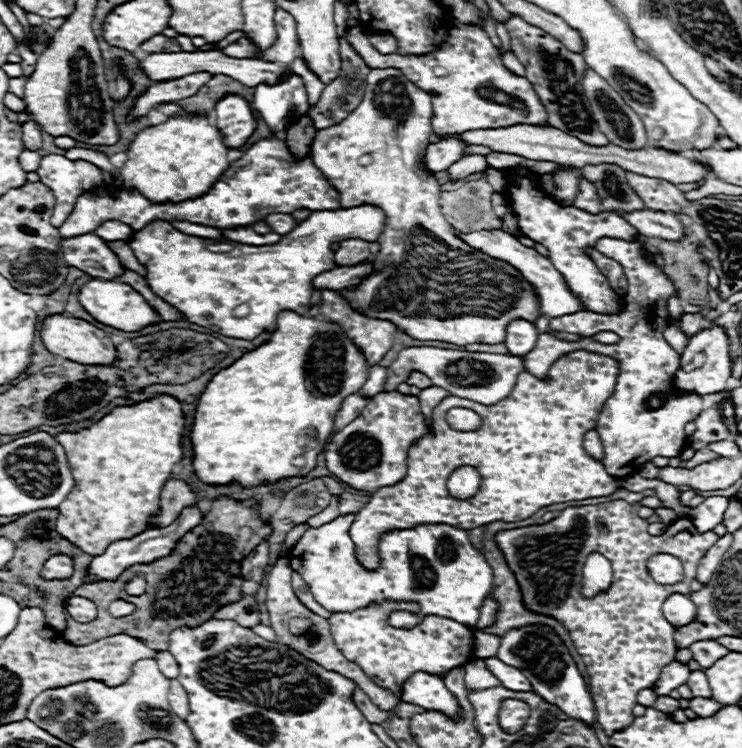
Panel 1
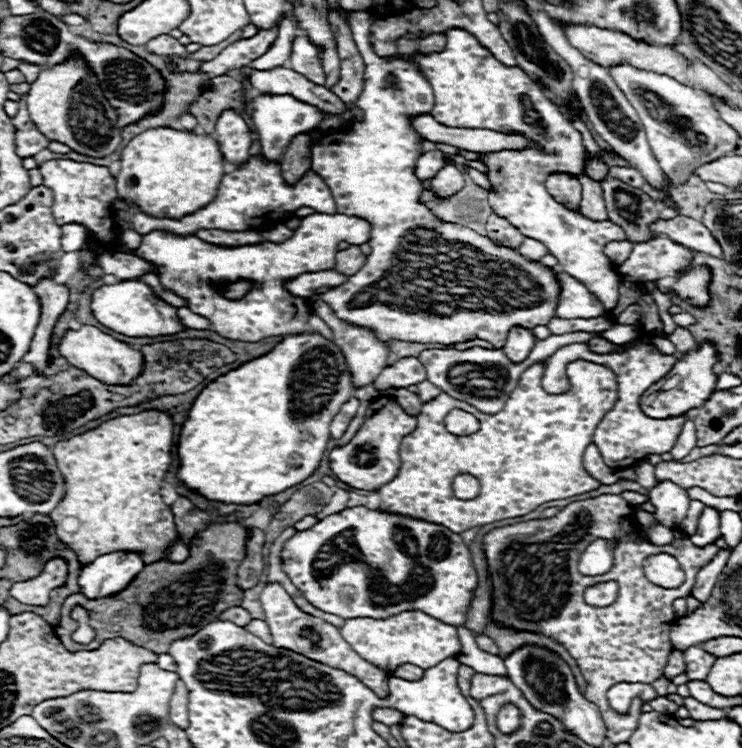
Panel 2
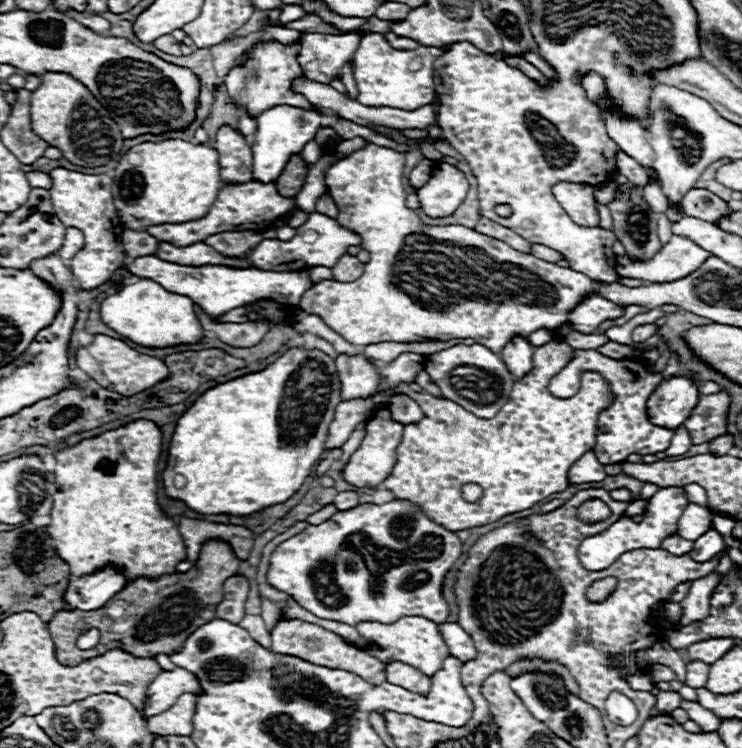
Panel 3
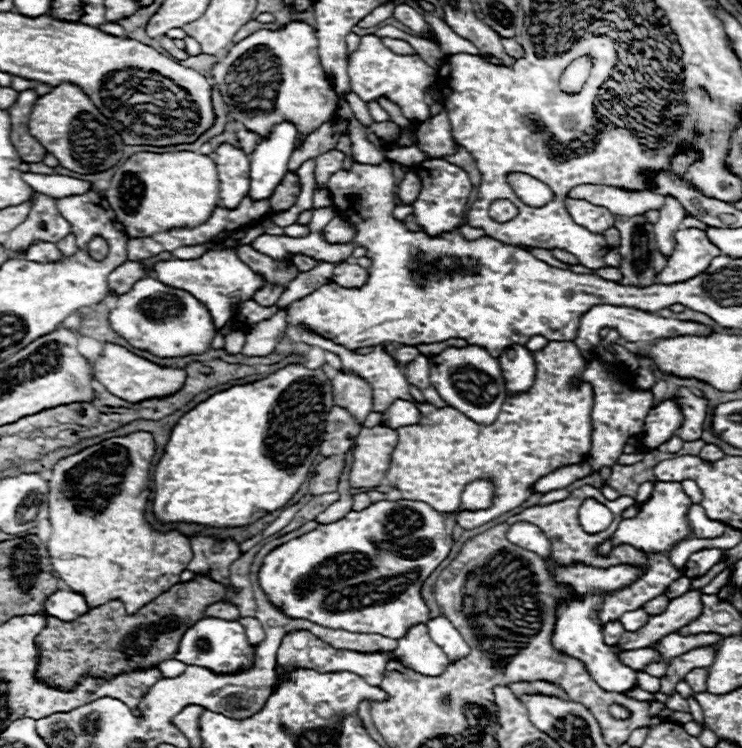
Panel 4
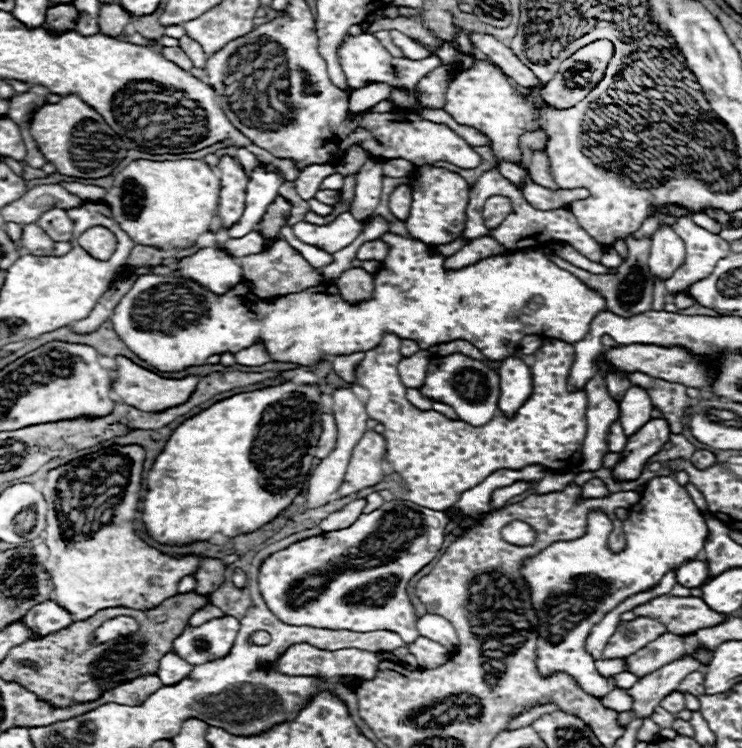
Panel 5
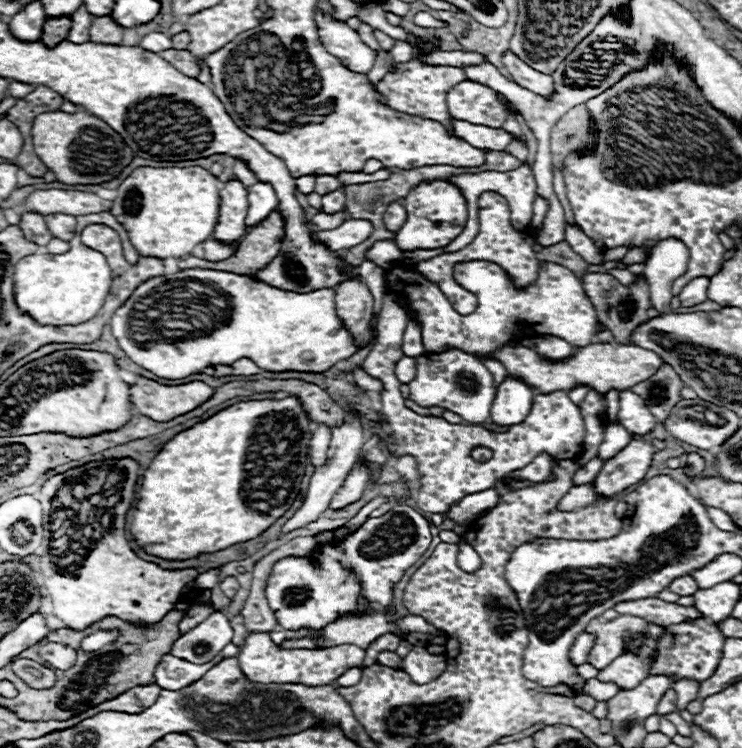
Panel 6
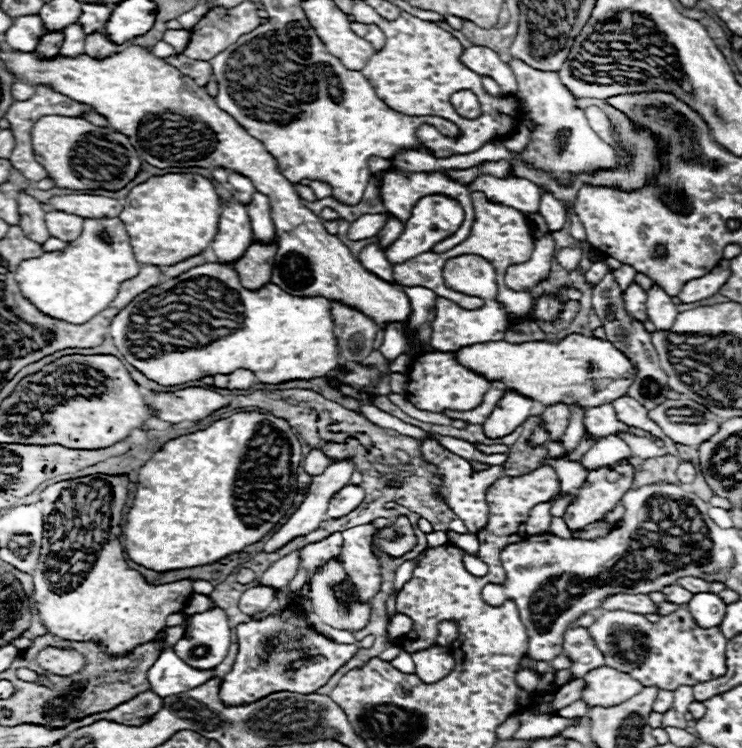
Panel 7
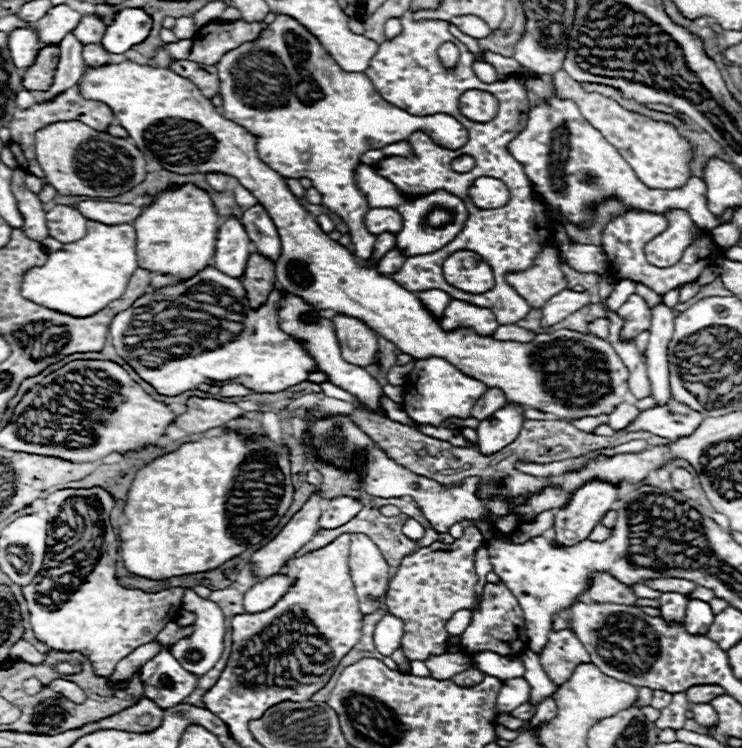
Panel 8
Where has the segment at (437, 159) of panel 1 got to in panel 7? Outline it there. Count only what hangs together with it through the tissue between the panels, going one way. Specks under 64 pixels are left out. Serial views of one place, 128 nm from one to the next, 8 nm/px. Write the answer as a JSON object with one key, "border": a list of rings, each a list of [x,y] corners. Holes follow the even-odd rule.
{"border":[[[390,218],[390,220],[386,222],[386,226],[384,226],[384,228],[380,230],[380,234],[378,234],[380,246],[382,246],[382,248],[388,248],[402,232],[404,232],[404,226],[402,226],[396,218]]]}

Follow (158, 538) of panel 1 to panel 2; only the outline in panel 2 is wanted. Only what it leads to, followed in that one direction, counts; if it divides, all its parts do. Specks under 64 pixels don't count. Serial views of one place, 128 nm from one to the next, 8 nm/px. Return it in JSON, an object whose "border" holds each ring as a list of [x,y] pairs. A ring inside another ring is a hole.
{"border":[[[178,538],[178,544],[174,544],[174,548],[170,548],[170,562],[184,562],[186,558],[190,556],[190,552],[188,552],[188,548],[184,546],[184,542],[182,542],[182,538]],[[112,552],[106,556],[98,556],[98,560],[84,566],[78,576],[78,586],[88,600],[112,596],[124,590],[142,568],[144,564],[140,556]]]}

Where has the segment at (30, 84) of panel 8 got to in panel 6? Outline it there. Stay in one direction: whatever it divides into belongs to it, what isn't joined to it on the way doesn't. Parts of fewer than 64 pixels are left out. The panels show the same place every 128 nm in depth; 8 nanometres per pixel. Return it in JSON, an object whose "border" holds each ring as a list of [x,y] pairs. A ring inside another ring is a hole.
{"border":[[[54,18],[54,20],[46,20],[40,42],[48,48],[58,46],[62,40],[66,40],[70,32],[70,18]]]}

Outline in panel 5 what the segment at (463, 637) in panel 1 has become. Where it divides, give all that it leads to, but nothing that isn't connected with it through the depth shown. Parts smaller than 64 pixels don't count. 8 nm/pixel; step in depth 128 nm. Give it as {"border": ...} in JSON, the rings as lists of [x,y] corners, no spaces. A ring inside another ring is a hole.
{"border":[[[420,636],[408,648],[410,648],[410,654],[418,656],[418,664],[422,664],[424,670],[438,668],[438,666],[442,666],[450,658],[450,652],[442,644],[434,642],[434,640],[428,640],[424,636]]]}

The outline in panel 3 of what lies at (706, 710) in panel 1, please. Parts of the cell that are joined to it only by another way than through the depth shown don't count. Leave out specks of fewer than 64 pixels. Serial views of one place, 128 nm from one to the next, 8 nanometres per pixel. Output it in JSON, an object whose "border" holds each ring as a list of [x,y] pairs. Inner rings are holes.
{"border":[[[682,700],[682,702],[680,702],[680,708],[688,712],[690,720],[694,720],[694,722],[702,728],[702,732],[716,732],[716,730],[720,728],[720,720],[718,720],[714,714],[706,712],[706,708],[702,708],[700,704]]]}

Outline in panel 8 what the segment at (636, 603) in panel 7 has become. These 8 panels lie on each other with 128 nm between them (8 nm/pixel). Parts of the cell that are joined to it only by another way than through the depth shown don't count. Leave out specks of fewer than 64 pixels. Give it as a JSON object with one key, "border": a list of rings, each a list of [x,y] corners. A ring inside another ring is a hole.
{"border":[[[608,572],[592,574],[592,584],[586,590],[586,598],[588,600],[598,600],[600,604],[606,602],[606,600],[614,600],[614,604],[634,604],[638,600],[628,586],[620,584]]]}

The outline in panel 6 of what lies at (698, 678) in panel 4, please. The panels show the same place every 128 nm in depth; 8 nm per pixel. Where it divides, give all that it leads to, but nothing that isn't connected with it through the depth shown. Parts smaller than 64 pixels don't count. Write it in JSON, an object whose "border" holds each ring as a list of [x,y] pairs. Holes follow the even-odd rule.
{"border":[[[680,680],[674,684],[677,694],[677,709],[684,710],[689,702],[698,699],[698,682],[696,680]]]}

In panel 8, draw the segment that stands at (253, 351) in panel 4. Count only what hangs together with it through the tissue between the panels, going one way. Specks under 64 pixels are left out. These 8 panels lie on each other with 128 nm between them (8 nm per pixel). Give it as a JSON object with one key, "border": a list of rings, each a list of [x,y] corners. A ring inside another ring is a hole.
{"border":[[[226,384],[220,388],[220,396],[224,398],[234,398],[234,396],[248,396],[252,394],[248,388],[244,388],[242,384]]]}

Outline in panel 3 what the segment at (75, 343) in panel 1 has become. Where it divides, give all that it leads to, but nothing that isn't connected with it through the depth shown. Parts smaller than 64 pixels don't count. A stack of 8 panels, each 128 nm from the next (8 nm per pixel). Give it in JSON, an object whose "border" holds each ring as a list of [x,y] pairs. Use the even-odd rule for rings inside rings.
{"border":[[[96,334],[94,342],[90,346],[80,348],[76,352],[76,364],[100,386],[104,386],[112,392],[120,392],[124,396],[132,396],[142,390],[148,390],[148,388],[156,386],[158,382],[166,380],[170,374],[168,366],[162,360],[140,354],[134,348],[130,348],[128,344],[124,344],[122,340],[116,340],[116,338],[110,338],[104,334]]]}

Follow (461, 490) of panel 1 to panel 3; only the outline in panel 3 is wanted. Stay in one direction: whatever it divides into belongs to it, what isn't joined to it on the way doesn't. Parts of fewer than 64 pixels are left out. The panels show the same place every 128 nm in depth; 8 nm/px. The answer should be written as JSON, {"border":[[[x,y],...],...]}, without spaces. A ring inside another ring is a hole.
{"border":[[[468,483],[466,486],[462,486],[462,496],[468,502],[476,502],[482,498],[482,488],[478,484]]]}

